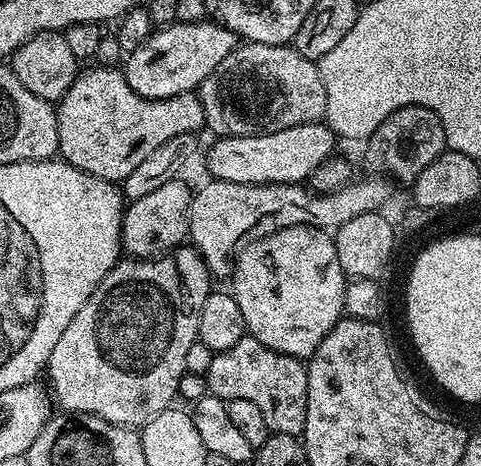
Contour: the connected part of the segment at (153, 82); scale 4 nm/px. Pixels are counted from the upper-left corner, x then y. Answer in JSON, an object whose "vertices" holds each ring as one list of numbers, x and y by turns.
{"vertices":[[210,19,198,20,196,24,180,24,174,22,166,27,156,27,147,41,130,52,122,65,123,77,129,82,129,86,140,98,150,100,164,100,173,98,177,94,195,92,203,80,209,78,209,74,216,70,218,64,231,51,237,47,237,37,234,32,223,27,218,22]]}

